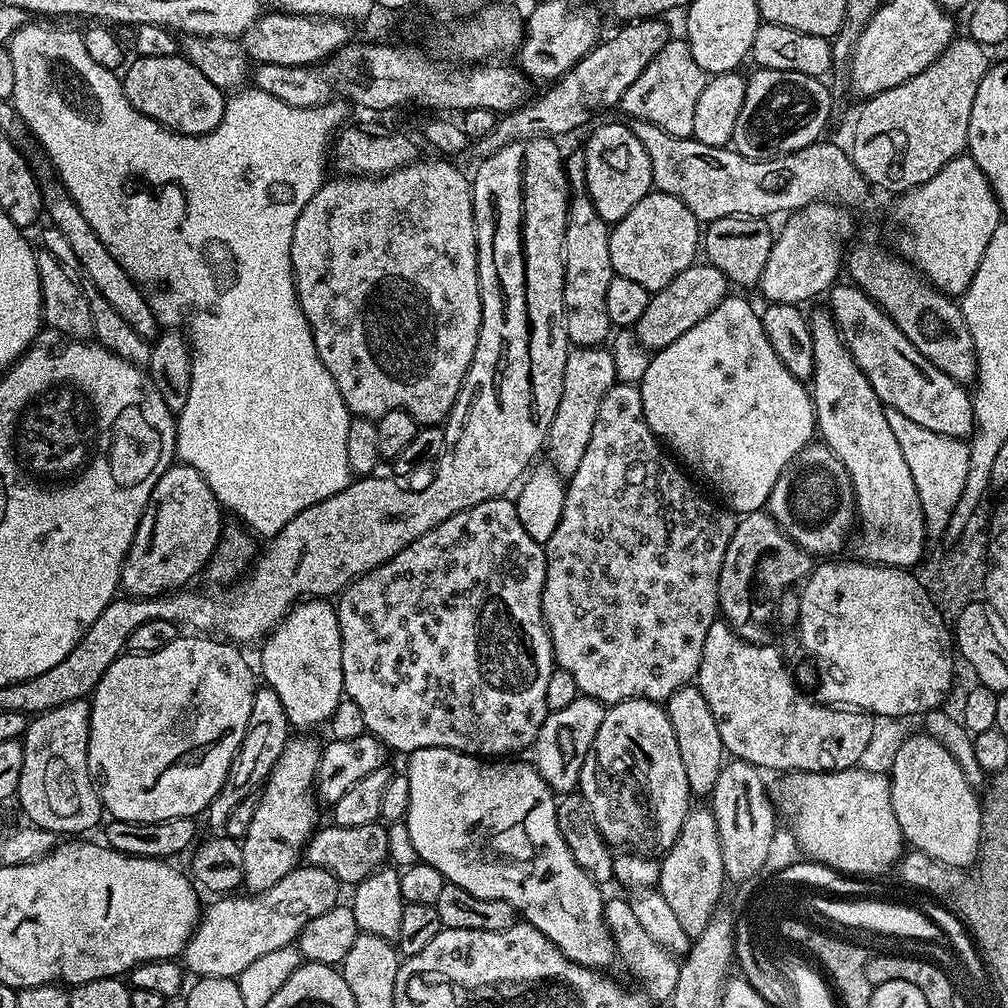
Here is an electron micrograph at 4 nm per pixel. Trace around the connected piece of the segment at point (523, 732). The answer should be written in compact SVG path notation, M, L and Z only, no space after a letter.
M495 496L492 500L478 502L466 510L456 512L446 522L434 526L422 538L410 542L394 558L382 566L362 574L353 580L335 601L338 626L341 627L343 695L353 700L358 710L362 710L365 729L393 753L411 754L423 748L449 748L455 752L465 752L468 756L481 758L508 758L520 751L531 749L536 741L538 730L549 710L546 704L546 686L554 667L552 643L548 625L544 622L542 610L542 590L546 578L544 545L530 534L518 518L518 510L511 499Z

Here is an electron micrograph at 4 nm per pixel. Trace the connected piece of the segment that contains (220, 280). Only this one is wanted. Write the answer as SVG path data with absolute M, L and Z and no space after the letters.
M35 22L23 24L23 26L11 36L6 45L8 53L10 54L10 62L14 62L14 94L11 99L12 105L16 107L16 113L24 120L27 131L31 133L34 140L37 140L37 142L44 147L44 152L48 155L49 162L56 167L53 168L55 175L59 176L60 181L66 186L66 190L70 194L70 198L78 206L78 210L82 210L82 218L86 218L86 222L90 222L90 226L96 231L98 238L102 238L102 242L108 247L110 254L114 254L116 261L132 275L133 280L135 280L137 284L141 286L147 286L147 284L149 284L149 286L153 288L153 292L150 292L148 296L148 305L154 310L156 319L160 321L165 329L183 330L188 337L188 342L192 350L190 394L186 394L186 406L182 406L182 410L178 414L176 421L175 459L181 464L194 466L194 470L198 470L198 474L202 474L202 478L206 478L210 490L214 490L216 500L220 503L221 509L228 511L229 508L229 510L240 519L237 521L257 537L264 536L263 538L271 538L275 536L281 528L286 526L286 522L290 522L290 518L302 514L302 510L314 506L319 500L328 500L334 494L338 494L346 485L352 483L354 479L354 473L350 466L350 458L346 458L346 434L350 434L350 413L346 402L342 398L342 394L338 390L338 386L334 382L334 378L330 374L330 370L326 370L326 366L322 366L322 358L318 358L318 350L314 346L314 334L310 330L310 322L306 322L306 314L302 314L302 306L298 302L296 283L294 282L292 263L290 262L290 242L294 238L294 222L298 222L298 214L302 214L302 206L306 206L306 202L310 202L310 198L314 198L316 191L326 182L324 163L329 163L330 145L333 143L334 134L339 133L340 129L345 127L347 120L344 119L347 118L348 112L342 105L336 104L337 102L319 104L313 108L303 108L302 106L290 106L286 102L282 102L278 98L274 98L270 94L259 90L251 90L252 92L248 92L249 90L236 90L225 99L224 121L214 130L210 130L204 136L187 136L181 132L172 132L168 128L163 128L158 122L154 122L154 118L150 118L146 114L139 112L139 110L124 97L124 86L121 77L117 75L113 69L98 66L98 62L94 62L94 58L90 58L90 53L86 50L86 42L79 31L71 32L68 28L55 28L55 26L52 25L55 23L52 22L40 23L44 24L35 24Z

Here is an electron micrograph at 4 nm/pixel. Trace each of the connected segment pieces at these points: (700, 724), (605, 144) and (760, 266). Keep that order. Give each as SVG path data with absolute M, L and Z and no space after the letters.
M695 683L685 684L667 700L666 711L670 726L674 726L674 738L678 738L678 754L682 754L689 793L693 797L711 797L714 782L718 782L720 769L726 763L726 753L718 734L718 726L714 722L714 714L710 714L710 706L706 706L706 698L702 698Z
M627 123L598 125L582 145L582 151L586 191L592 197L594 210L609 226L626 218L653 191L650 158Z
M727 216L707 221L702 232L702 256L727 278L729 285L755 289L770 258L774 228L759 216Z

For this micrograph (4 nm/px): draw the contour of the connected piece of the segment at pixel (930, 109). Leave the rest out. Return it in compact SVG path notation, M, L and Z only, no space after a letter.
M967 38L953 39L952 45L940 55L922 74L914 74L906 82L894 86L876 96L863 101L864 109L856 120L856 129L852 132L850 155L854 166L863 174L869 185L885 188L891 194L908 192L911 188L930 182L946 162L961 155L968 146L968 127L970 110L974 107L974 94L978 94L978 82L988 73L989 53L984 45Z

